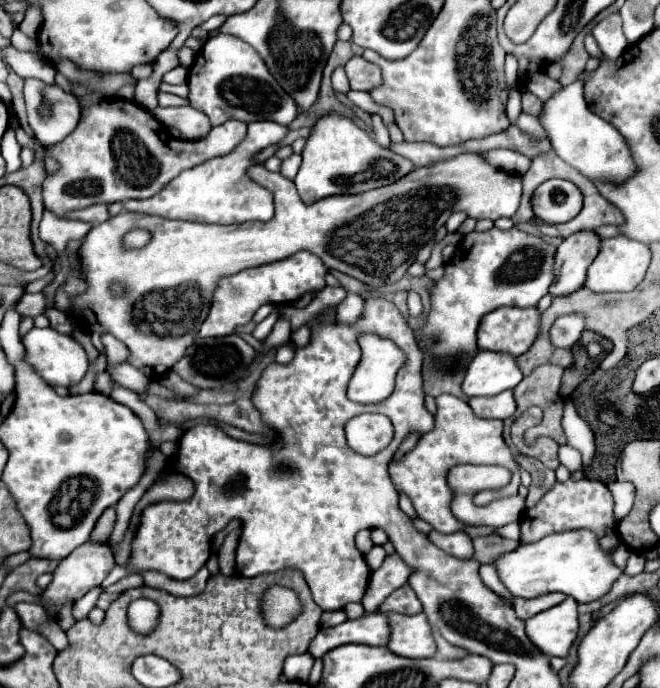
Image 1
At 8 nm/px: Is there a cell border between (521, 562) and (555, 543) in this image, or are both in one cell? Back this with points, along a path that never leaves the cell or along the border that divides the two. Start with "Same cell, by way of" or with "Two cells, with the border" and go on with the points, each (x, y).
Same cell, by way of (540, 561)

